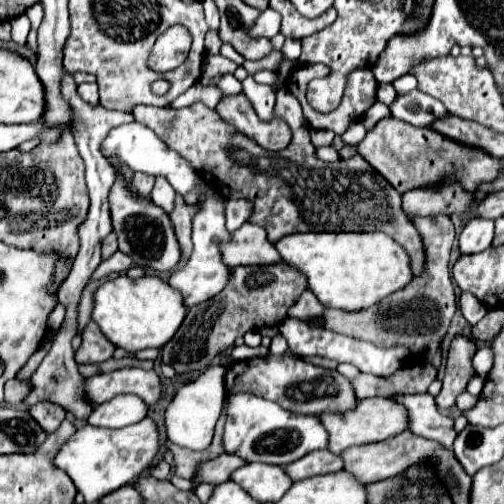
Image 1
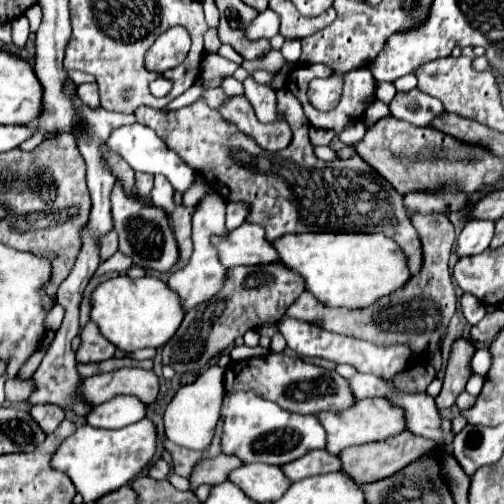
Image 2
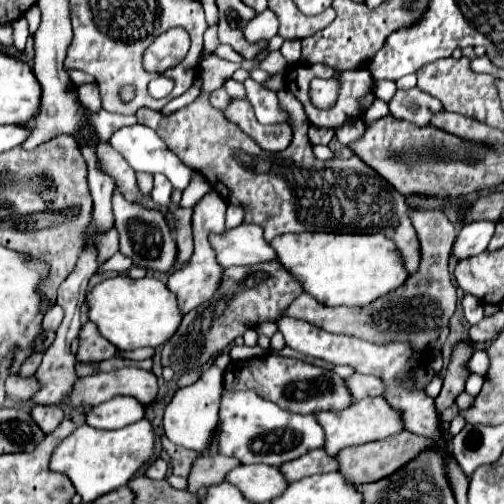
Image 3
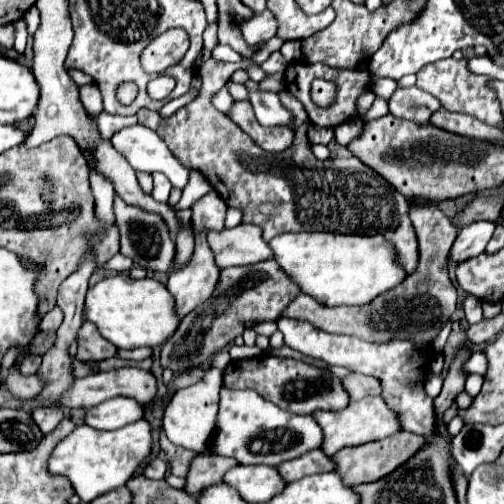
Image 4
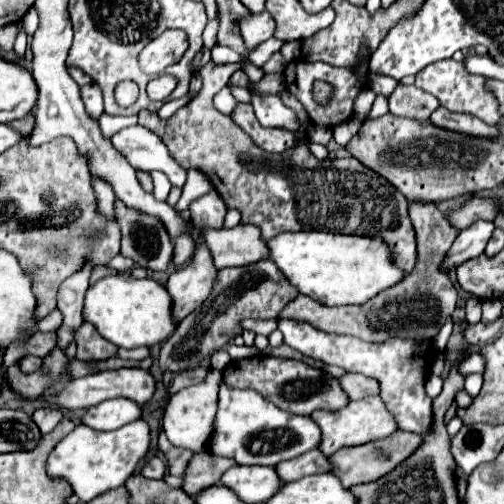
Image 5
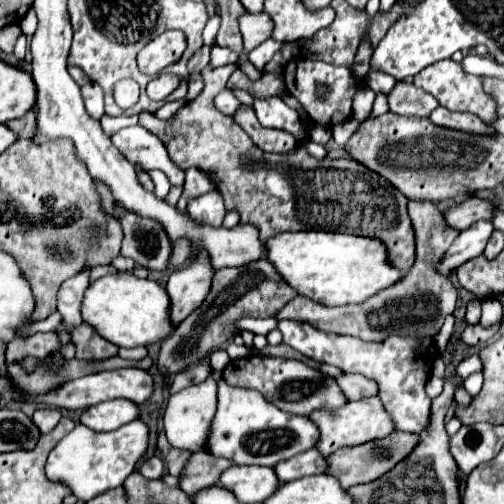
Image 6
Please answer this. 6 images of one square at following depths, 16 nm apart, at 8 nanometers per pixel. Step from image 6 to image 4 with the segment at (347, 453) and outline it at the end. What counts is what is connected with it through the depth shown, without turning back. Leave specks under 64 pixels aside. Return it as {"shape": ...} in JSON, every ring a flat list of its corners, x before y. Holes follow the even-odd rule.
{"shape":[[396,432,384,440,376,440,376,442,368,442,362,446,352,446,352,448,342,448,338,454,334,454,334,460,338,464,336,472,344,478,346,484,364,484,364,482,376,482,384,476,388,476,388,472,394,472,396,468,400,468,400,464,406,464,408,458,416,456,416,452,420,448,424,448,424,444,428,444,428,440,424,436,416,436,412,432]]}

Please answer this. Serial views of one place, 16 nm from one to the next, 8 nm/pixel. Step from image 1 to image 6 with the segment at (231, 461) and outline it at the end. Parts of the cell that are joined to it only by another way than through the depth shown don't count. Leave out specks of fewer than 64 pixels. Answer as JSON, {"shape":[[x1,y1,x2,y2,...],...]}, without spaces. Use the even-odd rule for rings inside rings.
{"shape":[[206,450,194,452,192,458,188,460,186,468,184,468,180,488,182,488,188,496,194,496,194,494,200,492,202,488,208,488,208,486,218,484,222,472,228,470,230,466,232,466,232,460,228,460,228,458,212,456,212,454,206,452]]}

